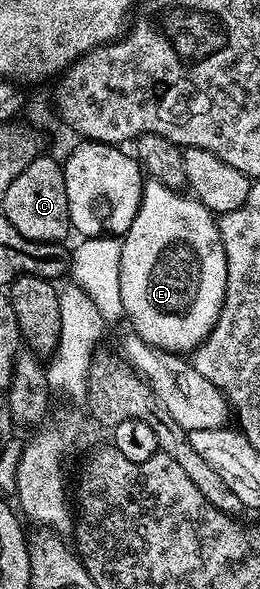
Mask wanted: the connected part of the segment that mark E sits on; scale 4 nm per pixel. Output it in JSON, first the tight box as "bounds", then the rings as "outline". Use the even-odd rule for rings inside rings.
{"bounds":[119,179,227,355],"outline":[[[149,179],[144,182],[141,190],[141,202],[139,203],[139,211],[135,215],[135,219],[131,223],[131,227],[123,235],[121,242],[121,266],[119,267],[119,291],[123,299],[123,307],[125,308],[124,316],[129,317],[129,321],[133,324],[132,332],[141,336],[148,344],[154,345],[155,348],[164,349],[169,353],[180,355],[188,354],[197,348],[202,341],[208,337],[210,331],[215,327],[215,323],[219,319],[219,311],[225,302],[225,288],[227,287],[227,259],[223,251],[223,243],[221,236],[217,230],[217,223],[214,214],[209,212],[206,205],[201,204],[196,197],[186,195],[184,192],[178,191],[176,188],[167,186],[162,182]]]}

